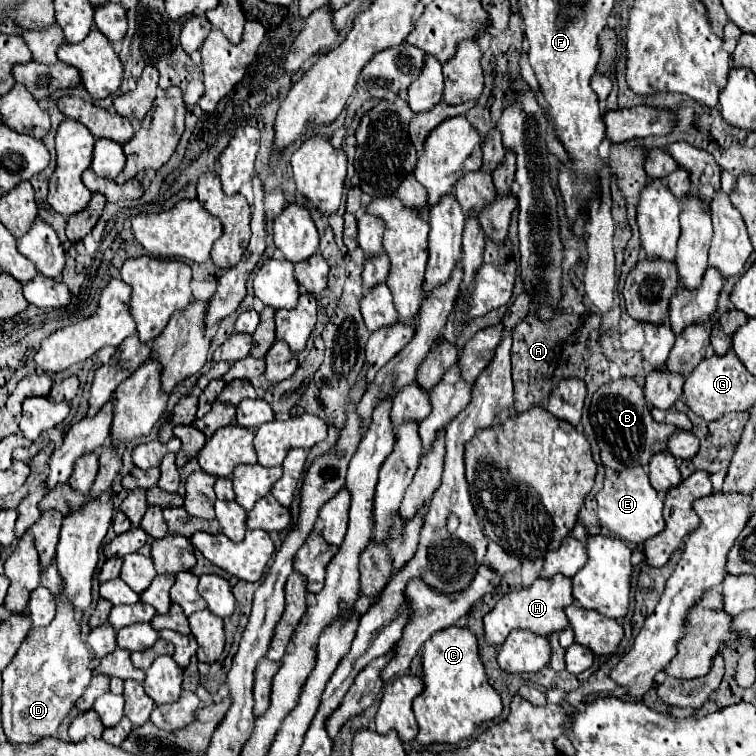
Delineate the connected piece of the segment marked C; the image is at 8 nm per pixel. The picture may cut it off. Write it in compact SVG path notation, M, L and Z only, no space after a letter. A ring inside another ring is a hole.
M448 627L438 631L422 647L424 691L414 699L414 715L418 721L420 745L448 743L456 745L468 739L478 725L492 721L502 713L500 695L488 685L486 671L478 655L476 637L468 629Z

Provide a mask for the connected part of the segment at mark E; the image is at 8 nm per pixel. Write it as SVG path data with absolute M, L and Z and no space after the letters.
M632 467L626 471L606 471L604 477L604 487L600 493L596 493L596 503L598 503L598 517L600 521L618 537L642 545L646 539L652 535L658 535L660 529L664 529L664 517L662 517L662 507L664 501L660 499L658 491L648 481L648 473L644 467Z

